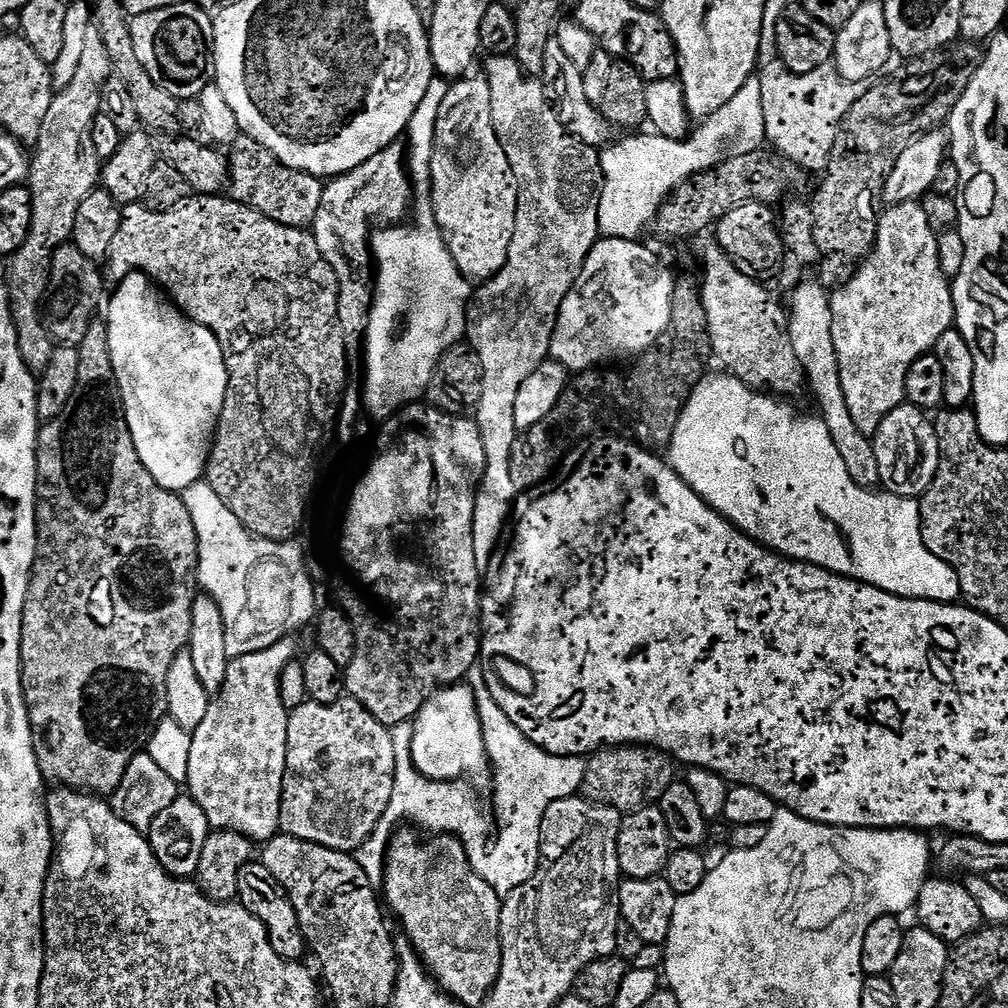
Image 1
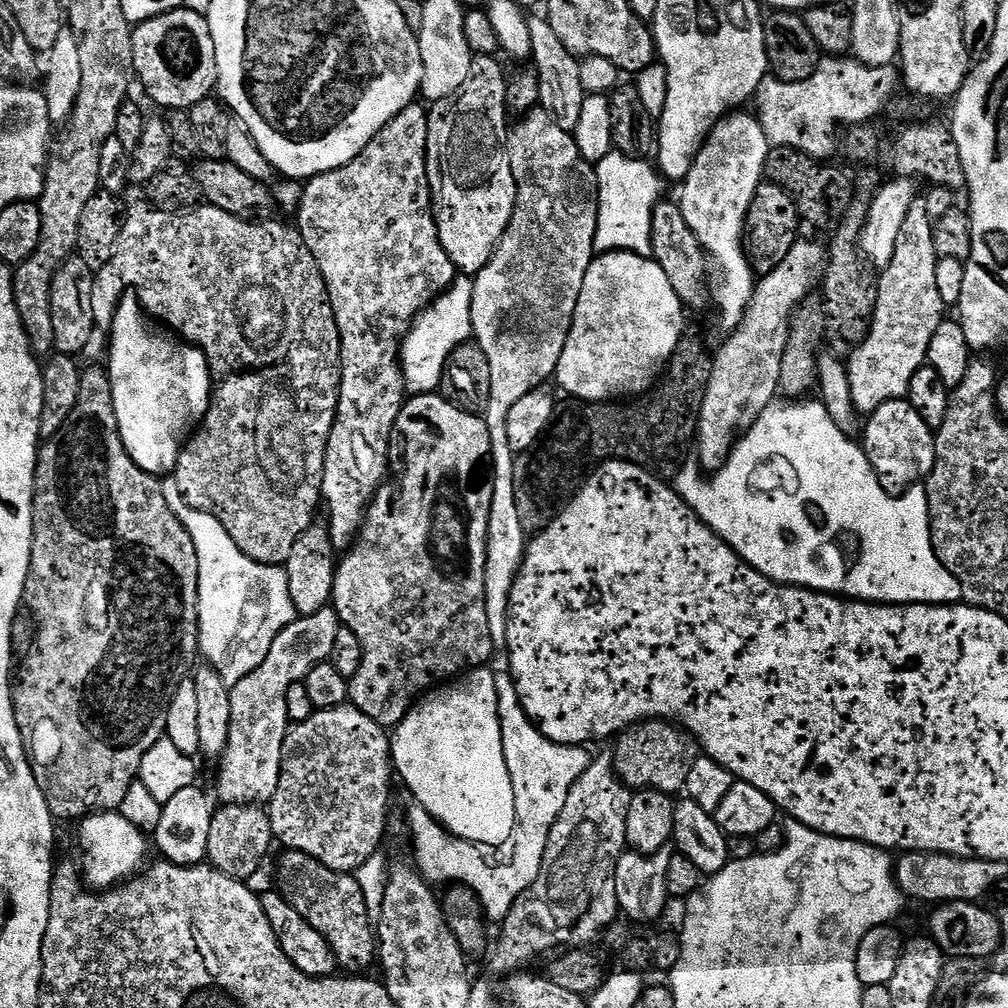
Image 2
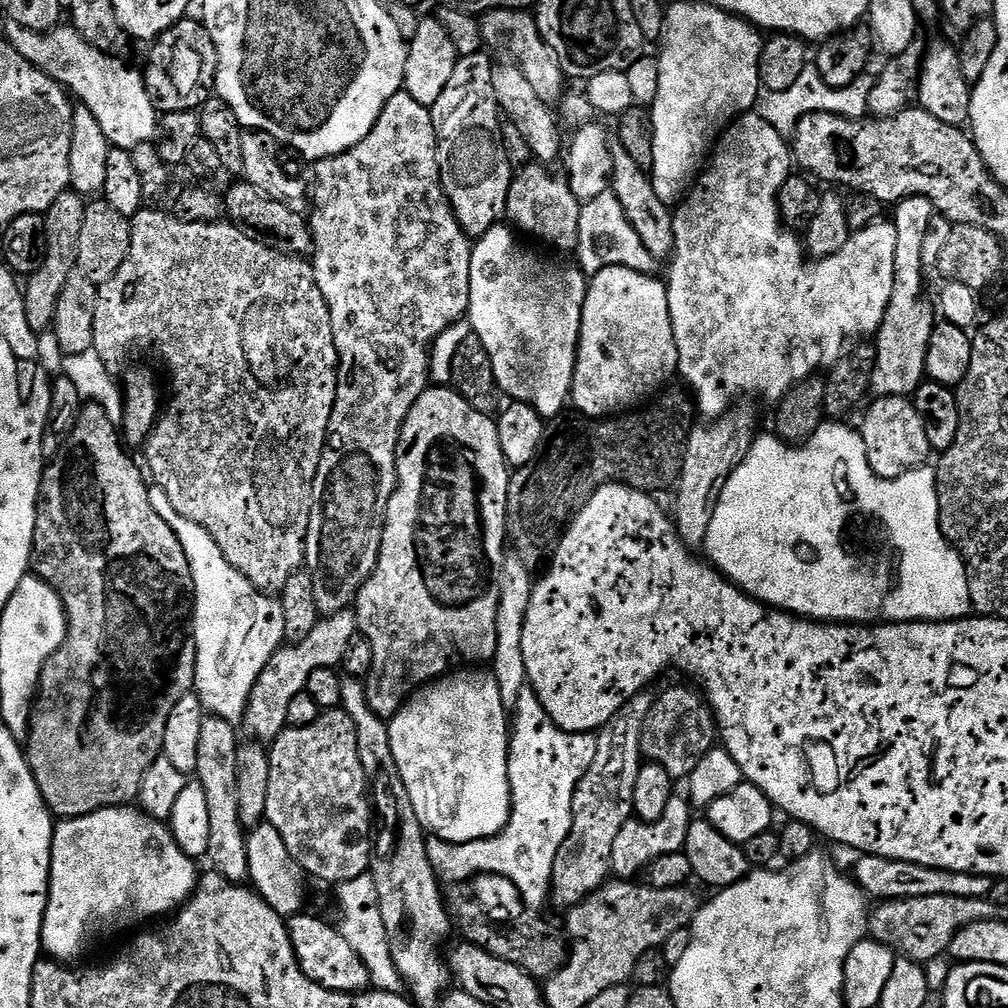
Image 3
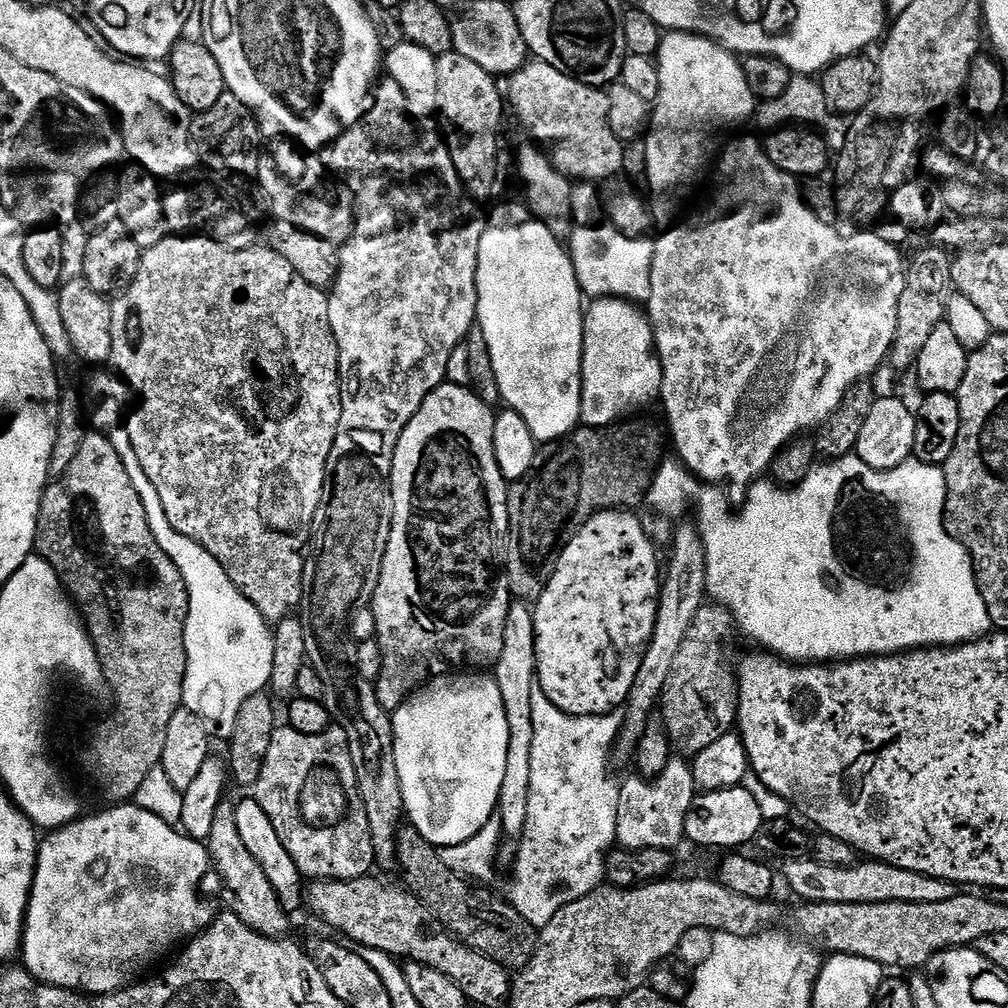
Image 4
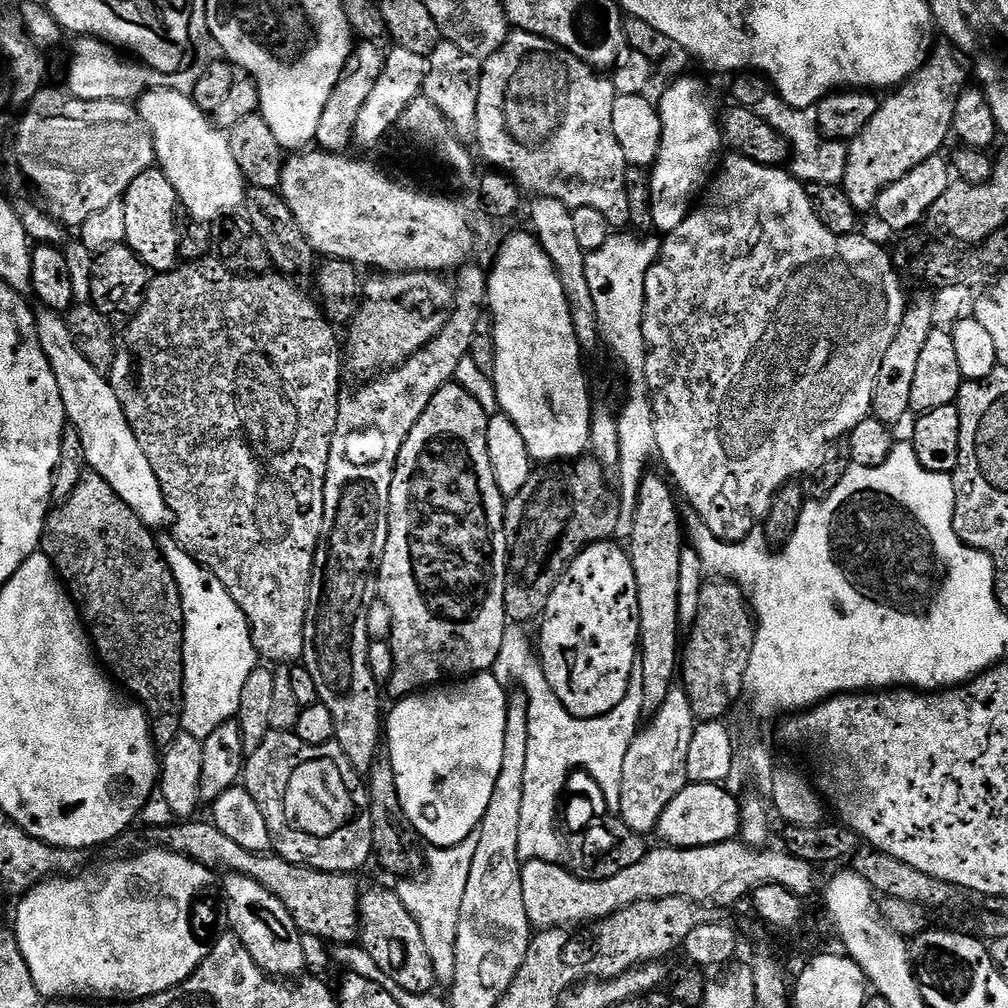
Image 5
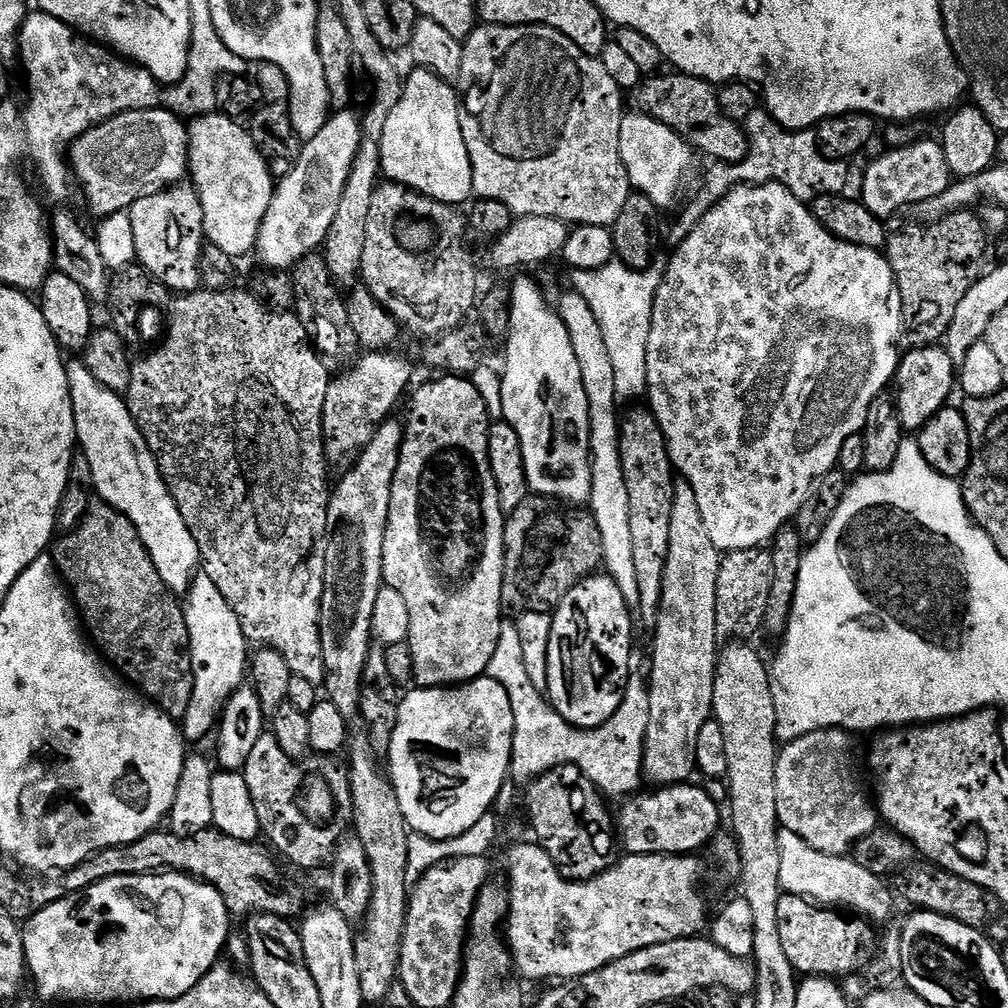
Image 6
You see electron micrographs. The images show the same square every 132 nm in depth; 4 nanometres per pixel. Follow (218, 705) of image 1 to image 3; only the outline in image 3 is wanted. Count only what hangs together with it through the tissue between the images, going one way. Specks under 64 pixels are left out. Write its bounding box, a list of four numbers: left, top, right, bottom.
[242,610,358,742]

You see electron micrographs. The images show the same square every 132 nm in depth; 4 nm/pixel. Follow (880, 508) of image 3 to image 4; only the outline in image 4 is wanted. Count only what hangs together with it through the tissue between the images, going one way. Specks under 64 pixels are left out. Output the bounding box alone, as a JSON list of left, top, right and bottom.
[695,454,994,662]

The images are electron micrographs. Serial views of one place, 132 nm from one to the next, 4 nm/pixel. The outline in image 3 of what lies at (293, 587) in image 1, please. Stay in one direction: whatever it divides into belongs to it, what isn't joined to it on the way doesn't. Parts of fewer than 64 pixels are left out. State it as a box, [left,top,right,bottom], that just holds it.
[149,486,286,725]

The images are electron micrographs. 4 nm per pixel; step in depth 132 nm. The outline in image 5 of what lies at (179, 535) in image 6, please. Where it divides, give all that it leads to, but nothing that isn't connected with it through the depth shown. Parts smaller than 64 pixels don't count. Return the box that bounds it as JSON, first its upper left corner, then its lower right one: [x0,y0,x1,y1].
[35,306,170,530]

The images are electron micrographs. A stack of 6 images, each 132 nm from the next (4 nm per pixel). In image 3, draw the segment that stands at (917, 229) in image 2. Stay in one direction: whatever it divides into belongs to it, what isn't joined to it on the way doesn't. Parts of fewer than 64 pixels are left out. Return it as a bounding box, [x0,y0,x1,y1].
[871,196,938,398]

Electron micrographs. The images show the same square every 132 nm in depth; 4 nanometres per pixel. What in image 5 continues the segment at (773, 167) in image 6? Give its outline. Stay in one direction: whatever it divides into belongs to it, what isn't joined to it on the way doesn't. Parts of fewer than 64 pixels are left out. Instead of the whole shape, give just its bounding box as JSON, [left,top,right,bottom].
[754,94,848,185]

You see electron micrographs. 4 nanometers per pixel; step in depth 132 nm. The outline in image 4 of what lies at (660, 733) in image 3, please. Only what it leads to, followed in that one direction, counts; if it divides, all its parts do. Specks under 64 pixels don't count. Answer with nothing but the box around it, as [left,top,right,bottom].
[658,602,740,757]

